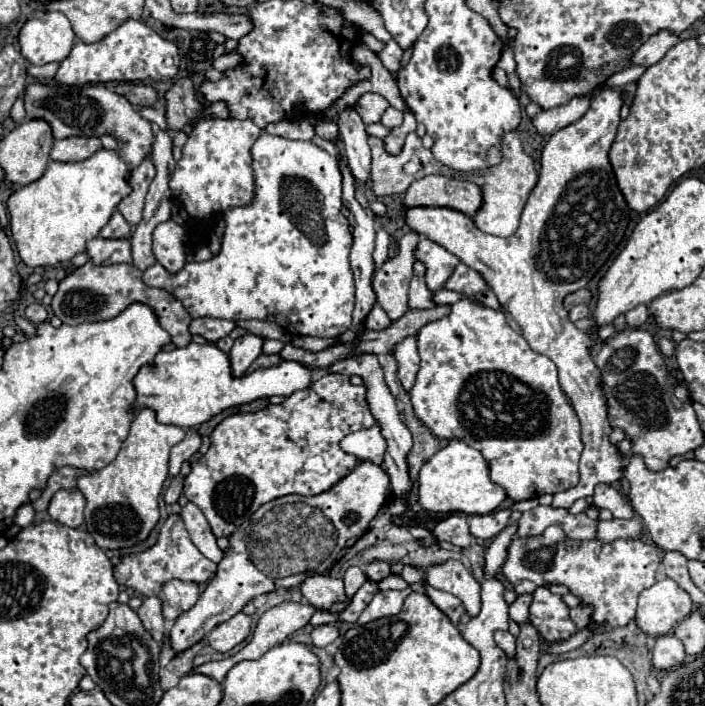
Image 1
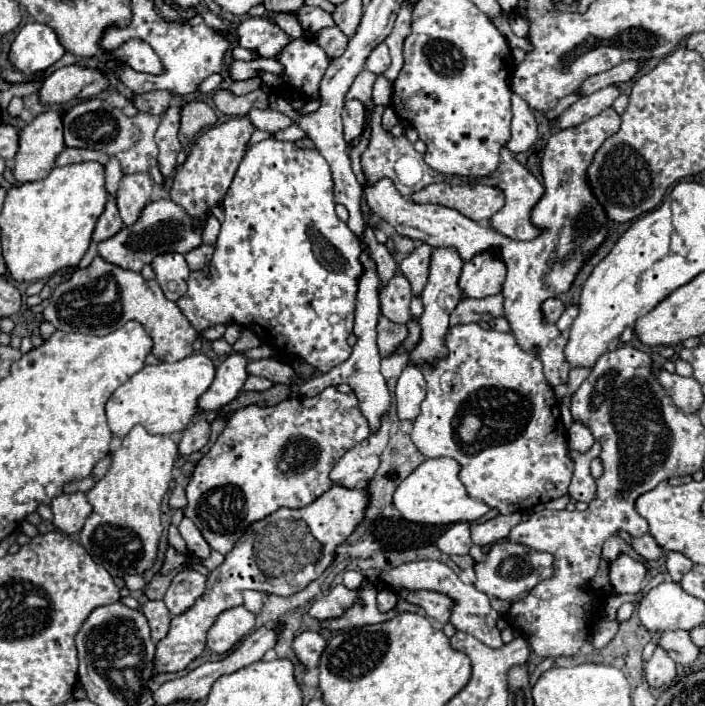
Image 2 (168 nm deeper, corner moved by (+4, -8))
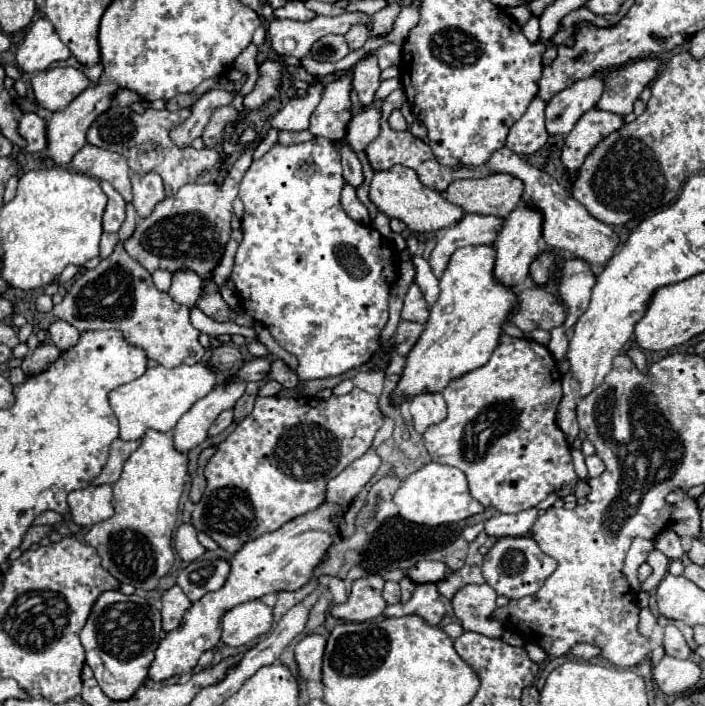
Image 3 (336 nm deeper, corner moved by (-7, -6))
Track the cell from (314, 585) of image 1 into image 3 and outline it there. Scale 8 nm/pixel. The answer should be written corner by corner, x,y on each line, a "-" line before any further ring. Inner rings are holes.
368,575
356,579
352,583
352,591
342,605
332,605
330,613
336,619
344,621
368,621
382,615
386,601
382,599
384,577
382,575

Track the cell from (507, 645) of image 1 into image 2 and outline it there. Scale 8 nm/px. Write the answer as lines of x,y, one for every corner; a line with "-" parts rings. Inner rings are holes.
473,585
459,589
459,595
453,595
453,611
449,623
457,631
463,631
477,637
489,647
501,647
501,635
497,629
497,619
501,615
493,611
489,597
477,591

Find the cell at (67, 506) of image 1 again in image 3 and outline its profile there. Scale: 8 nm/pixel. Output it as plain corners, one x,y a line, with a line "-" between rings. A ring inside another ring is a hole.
100,485
100,487
86,487
72,491
68,495
70,515
76,525
92,527
94,523
100,523
114,515
112,509
112,487

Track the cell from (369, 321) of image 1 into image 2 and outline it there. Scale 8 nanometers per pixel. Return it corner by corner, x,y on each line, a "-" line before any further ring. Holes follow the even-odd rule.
379,317
379,325
377,325
377,345
381,351
381,357
391,357
397,353
399,345
405,341
407,337
407,327
405,325
397,325
393,321
389,321
387,317

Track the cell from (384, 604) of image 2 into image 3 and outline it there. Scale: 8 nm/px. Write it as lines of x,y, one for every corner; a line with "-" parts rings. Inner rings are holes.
392,581
386,583
386,587
384,587
384,601
388,605
400,603
400,585
398,583
392,583

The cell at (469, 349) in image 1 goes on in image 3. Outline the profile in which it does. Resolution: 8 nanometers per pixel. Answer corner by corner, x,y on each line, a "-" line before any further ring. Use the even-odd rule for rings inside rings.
502,333
490,361
452,379
442,395
448,405
448,417
426,429
422,435
424,447
436,463
464,471
470,483
470,495
484,507
494,507
500,513
518,513
536,507
560,487
578,483
566,435
556,421
558,405
562,401
562,375
558,373
556,359
544,345

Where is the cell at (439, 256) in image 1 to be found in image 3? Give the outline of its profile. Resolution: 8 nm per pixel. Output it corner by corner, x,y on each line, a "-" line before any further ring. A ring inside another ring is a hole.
470,245
470,247
456,249
452,253
450,263
440,279
438,301
430,307
430,317
426,321
426,327
424,327
420,339
416,341
416,347
412,347
412,351
406,357
406,367
404,367
402,379
394,391
396,403
402,403
406,397
414,397
424,391
442,391
448,385
448,381
452,381
472,369
482,367
490,359
492,351
498,345
498,337
502,335
500,327
506,321
506,317
510,315
512,305
516,303
514,291
506,289
492,277
494,257
496,257
496,251
490,245

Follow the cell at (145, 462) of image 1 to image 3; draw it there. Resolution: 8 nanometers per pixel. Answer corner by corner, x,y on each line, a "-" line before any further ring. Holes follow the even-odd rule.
154,429
146,431
138,449
124,463
120,479
112,485
112,505
116,513
90,527
84,537
86,543
98,551
102,567
120,583
130,583
138,591
152,591
160,577
164,577
174,565
172,533
176,527
178,501
184,491
186,473
186,453
174,447
172,435

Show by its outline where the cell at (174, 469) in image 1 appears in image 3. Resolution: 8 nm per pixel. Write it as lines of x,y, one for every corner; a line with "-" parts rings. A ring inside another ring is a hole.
228,409
228,411
222,411
218,417
216,417
216,421
210,425
210,435
208,437
214,437
214,435
218,435
218,433
222,433
228,425
232,423
232,409

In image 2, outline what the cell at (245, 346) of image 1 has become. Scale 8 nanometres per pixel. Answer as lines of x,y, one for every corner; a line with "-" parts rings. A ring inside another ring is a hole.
233,353
217,367
211,387
197,399
199,413
209,413
209,411
217,413
239,395
247,379
245,365
247,365
245,355

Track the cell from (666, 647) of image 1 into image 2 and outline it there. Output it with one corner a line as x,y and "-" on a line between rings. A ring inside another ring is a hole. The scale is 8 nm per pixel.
657,647
653,657
645,663
645,679
653,689
667,687
677,677
677,665
675,661
665,653
665,649

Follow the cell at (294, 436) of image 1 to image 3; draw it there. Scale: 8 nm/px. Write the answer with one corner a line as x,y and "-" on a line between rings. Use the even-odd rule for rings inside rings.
358,387
348,395
332,395
326,401
314,397
256,397
254,411
236,425
208,461
204,469
208,485
200,503
194,505
192,525
234,555
244,543
320,507
326,483
370,449
382,423
384,417
378,407
378,397

